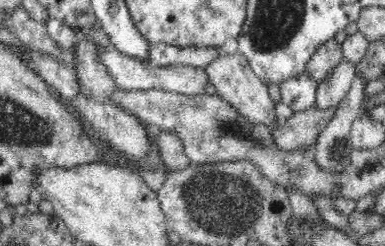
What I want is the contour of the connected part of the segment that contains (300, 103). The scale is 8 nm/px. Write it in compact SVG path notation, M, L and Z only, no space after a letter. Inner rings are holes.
M307 74L280 82L281 102L294 112L305 111L316 105L317 83Z

